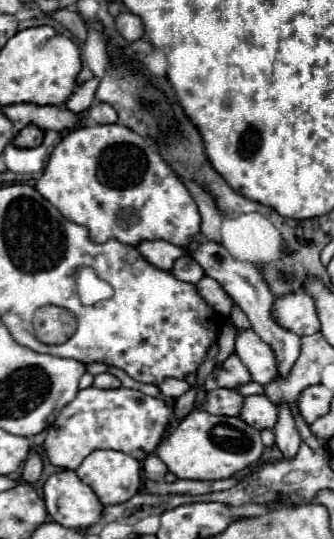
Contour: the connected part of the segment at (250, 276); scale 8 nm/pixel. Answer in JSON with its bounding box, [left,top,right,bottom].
[192,242,300,378]

